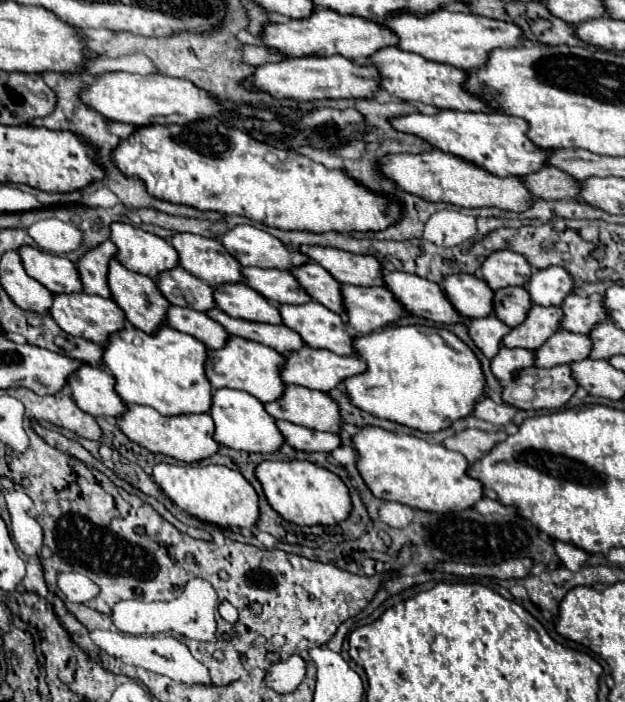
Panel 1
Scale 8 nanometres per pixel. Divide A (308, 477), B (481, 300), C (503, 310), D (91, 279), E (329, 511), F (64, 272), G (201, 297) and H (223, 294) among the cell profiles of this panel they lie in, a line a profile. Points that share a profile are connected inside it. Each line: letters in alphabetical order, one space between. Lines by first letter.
A E
B
C
D
F
G
H

